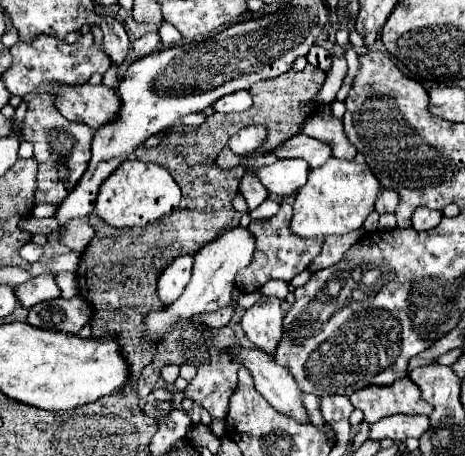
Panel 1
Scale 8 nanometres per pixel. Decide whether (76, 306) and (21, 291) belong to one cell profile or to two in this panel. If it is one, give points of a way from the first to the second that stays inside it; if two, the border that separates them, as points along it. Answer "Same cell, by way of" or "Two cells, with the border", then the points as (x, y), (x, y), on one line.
Two cells, with the border (29, 309), (32, 308), (32, 306), (39, 304), (40, 302), (47, 302), (48, 300), (53, 300), (54, 298), (61, 297)

